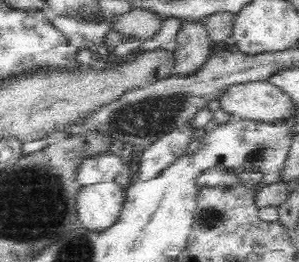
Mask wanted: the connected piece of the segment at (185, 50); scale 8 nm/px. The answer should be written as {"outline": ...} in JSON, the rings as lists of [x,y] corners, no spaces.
{"outline":[[[181,21],[175,36],[174,63],[168,76],[193,76],[211,58],[211,40],[203,22]]]}

